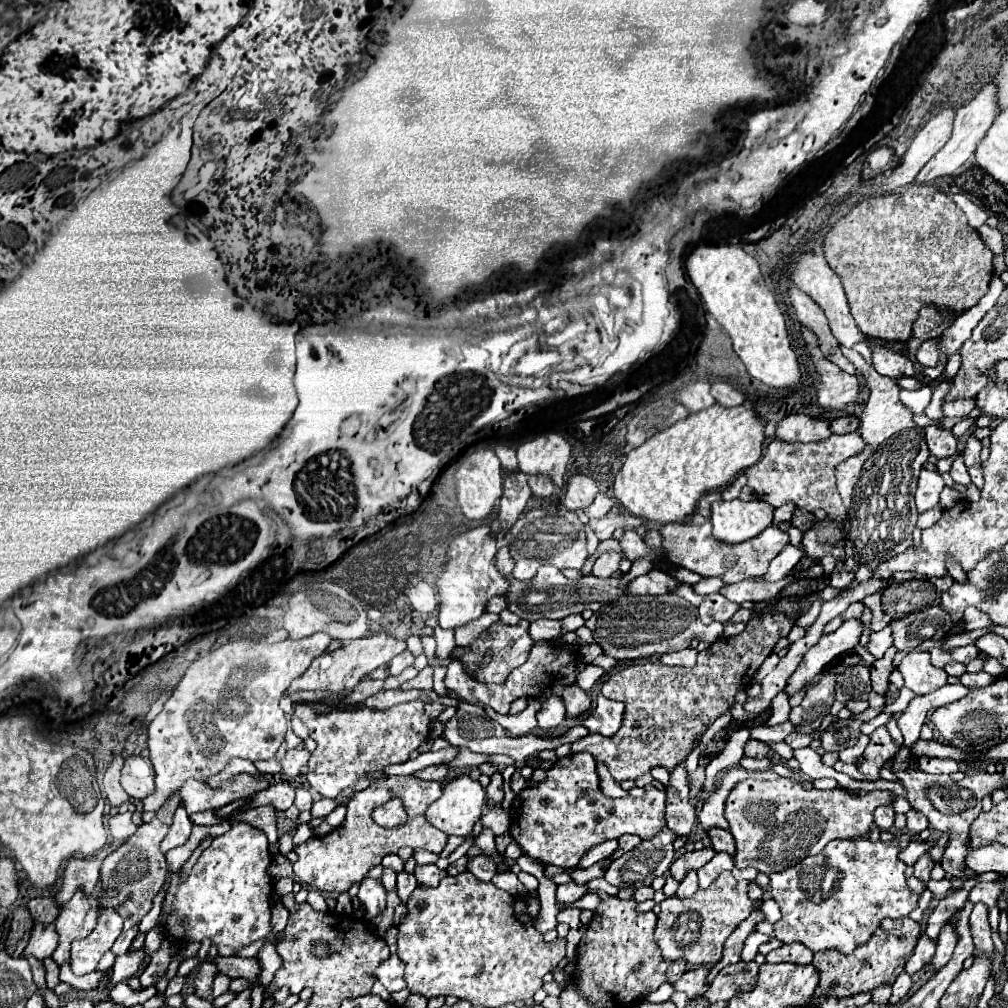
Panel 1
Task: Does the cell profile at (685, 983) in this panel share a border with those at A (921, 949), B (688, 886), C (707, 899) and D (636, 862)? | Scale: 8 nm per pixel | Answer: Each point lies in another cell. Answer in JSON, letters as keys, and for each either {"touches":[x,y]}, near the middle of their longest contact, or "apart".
{"A":"apart","B":"apart","C":{"touches":[699,965]},"D":"apart"}

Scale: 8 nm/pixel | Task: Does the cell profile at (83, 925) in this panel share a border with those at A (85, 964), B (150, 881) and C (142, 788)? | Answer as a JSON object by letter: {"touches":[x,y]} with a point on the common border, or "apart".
{"A":{"touches":[84,937]},"B":{"touches":[99,899]},"C":"apart"}

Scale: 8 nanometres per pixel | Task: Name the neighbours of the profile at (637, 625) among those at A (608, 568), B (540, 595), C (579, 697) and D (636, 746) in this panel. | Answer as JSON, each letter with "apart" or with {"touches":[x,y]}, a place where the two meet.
{"A":"apart","B":{"touches":[608,603]},"C":"apart","D":{"touches":[717,639]}}

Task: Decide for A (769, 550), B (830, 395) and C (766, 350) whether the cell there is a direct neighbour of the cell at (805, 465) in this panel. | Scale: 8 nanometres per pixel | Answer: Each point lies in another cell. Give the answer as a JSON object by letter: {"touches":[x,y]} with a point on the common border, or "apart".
{"A":"apart","B":"apart","C":"apart"}

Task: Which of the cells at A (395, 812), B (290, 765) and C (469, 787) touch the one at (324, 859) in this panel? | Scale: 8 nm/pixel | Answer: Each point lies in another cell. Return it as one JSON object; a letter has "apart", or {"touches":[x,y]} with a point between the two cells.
{"A":{"touches":[382,805]},"B":"apart","C":{"touches":[426,817]}}

